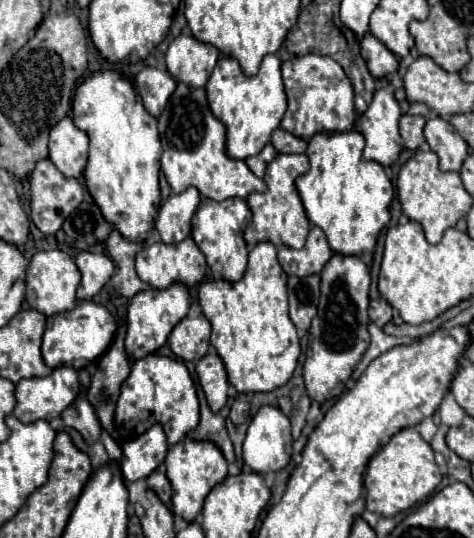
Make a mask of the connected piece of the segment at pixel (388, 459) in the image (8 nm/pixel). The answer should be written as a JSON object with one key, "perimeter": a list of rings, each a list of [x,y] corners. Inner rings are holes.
{"perimeter":[[[404,428],[390,438],[390,442],[370,460],[364,486],[366,486],[366,508],[384,518],[396,516],[398,512],[410,510],[412,506],[426,500],[434,488],[442,482],[440,468],[434,460],[434,450],[422,440],[416,428]]]}

